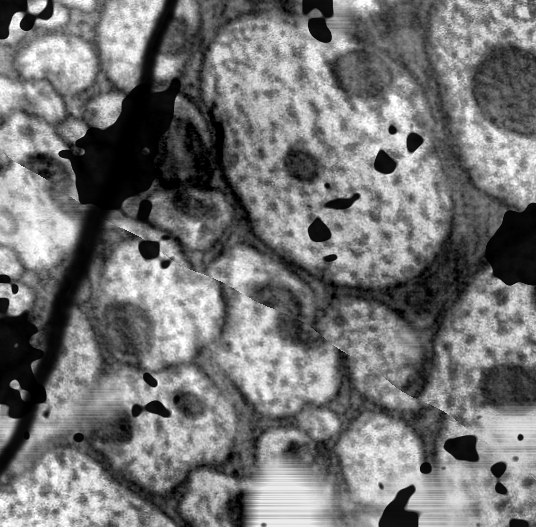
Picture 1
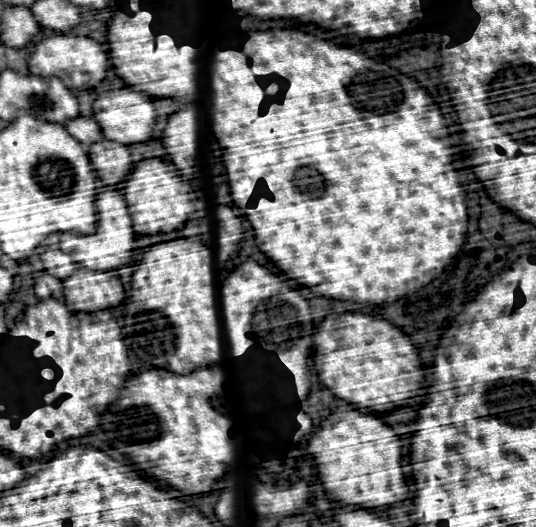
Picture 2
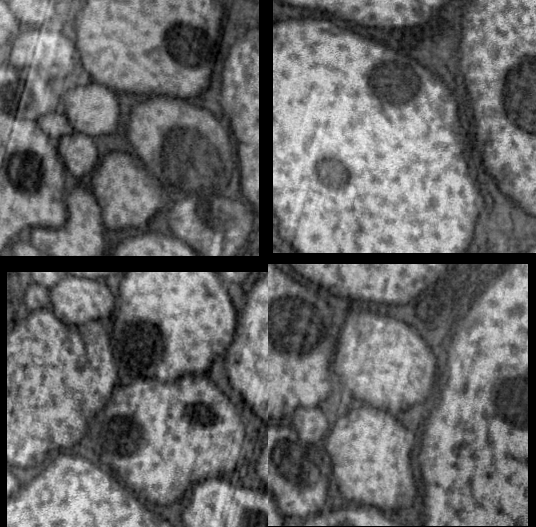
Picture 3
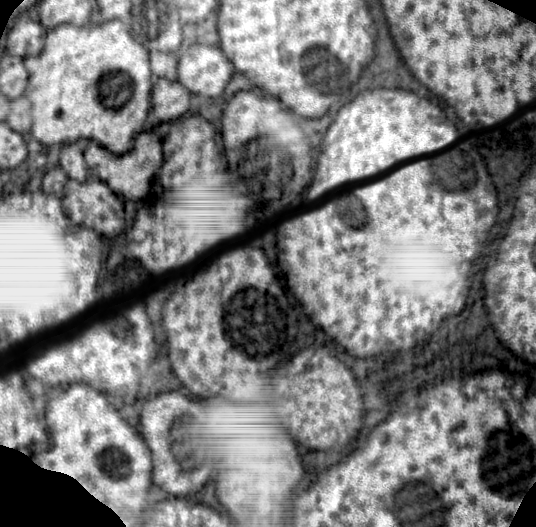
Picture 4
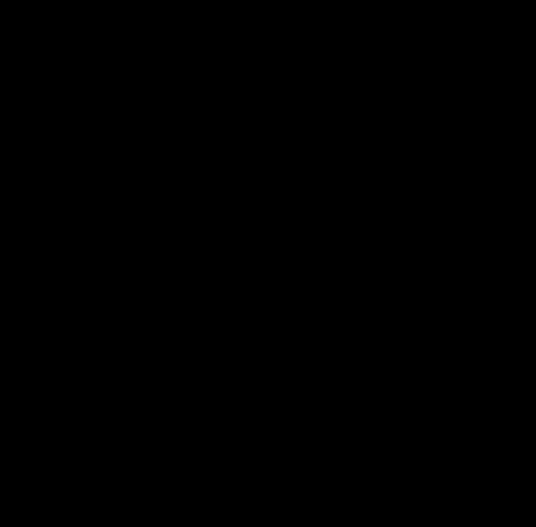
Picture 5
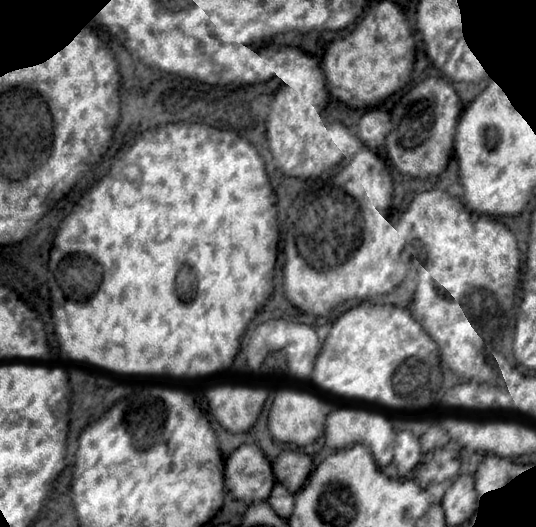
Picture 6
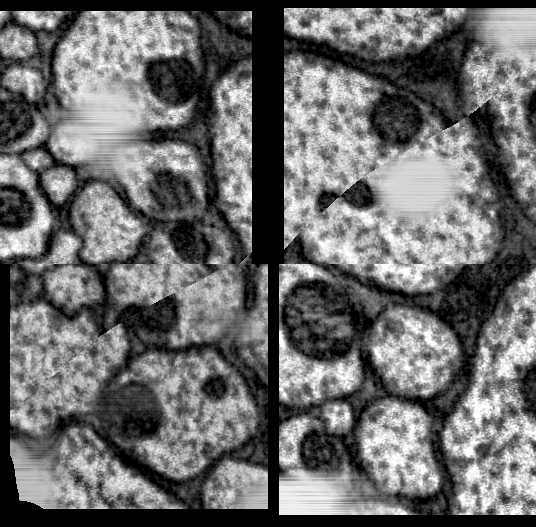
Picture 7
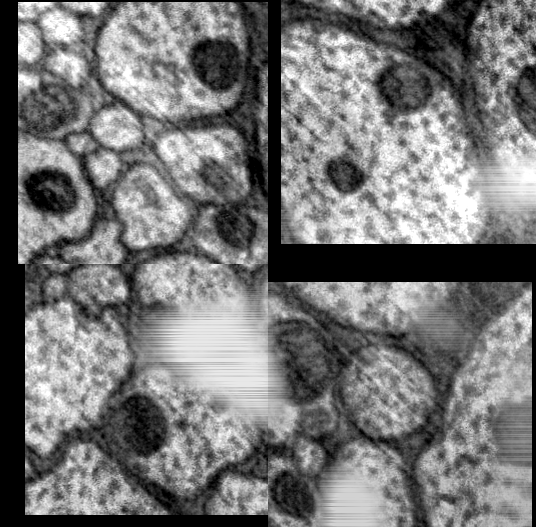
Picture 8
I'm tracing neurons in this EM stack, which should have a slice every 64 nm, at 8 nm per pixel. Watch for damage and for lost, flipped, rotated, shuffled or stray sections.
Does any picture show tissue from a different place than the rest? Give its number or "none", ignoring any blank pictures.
none

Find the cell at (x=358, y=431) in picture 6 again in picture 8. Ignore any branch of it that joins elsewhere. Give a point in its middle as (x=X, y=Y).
(x=103, y=254)

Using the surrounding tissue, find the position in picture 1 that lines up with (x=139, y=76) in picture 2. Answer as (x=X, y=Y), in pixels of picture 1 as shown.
(x=123, y=78)

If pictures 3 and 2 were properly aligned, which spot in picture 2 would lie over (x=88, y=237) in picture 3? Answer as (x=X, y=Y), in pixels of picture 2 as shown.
(x=118, y=245)

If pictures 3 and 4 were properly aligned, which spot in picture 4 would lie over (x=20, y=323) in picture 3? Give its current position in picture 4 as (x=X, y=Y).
(x=28, y=192)

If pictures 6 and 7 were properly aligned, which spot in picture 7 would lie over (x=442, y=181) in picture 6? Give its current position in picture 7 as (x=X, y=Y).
(x=261, y=442)

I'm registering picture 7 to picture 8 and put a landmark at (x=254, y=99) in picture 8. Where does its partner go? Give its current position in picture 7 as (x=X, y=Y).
(x=209, y=116)

